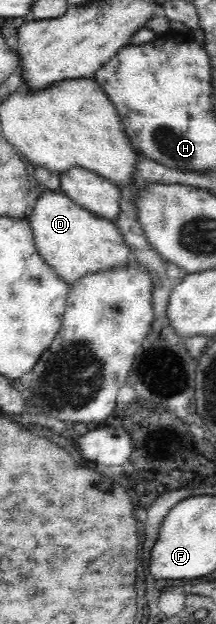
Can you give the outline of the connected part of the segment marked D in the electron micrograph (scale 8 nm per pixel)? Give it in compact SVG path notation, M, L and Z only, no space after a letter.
M45 191L36 198L28 217L35 248L41 258L66 283L102 269L121 269L130 263L130 248L126 245L115 222L95 216L74 203L64 192Z

